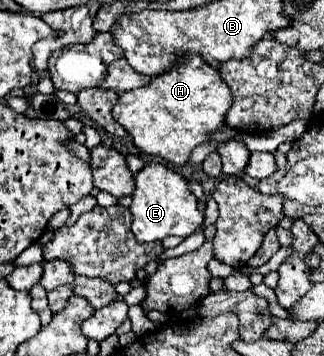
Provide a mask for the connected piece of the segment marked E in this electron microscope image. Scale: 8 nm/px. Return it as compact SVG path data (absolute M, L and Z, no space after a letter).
M153 161L145 165L139 173L135 173L133 181L135 181L135 191L131 193L133 201L129 209L133 215L131 231L137 243L161 241L169 235L189 237L201 225L203 217L197 209L197 197L189 191L187 181L167 165Z

